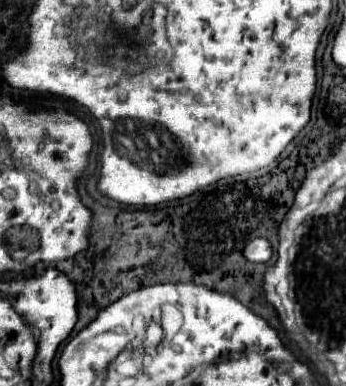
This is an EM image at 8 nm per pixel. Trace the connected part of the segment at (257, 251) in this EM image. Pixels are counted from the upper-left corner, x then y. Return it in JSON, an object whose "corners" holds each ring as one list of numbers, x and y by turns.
{"corners":[[253,239,249,245,245,245,243,255,253,263,267,263,273,257,273,247,267,239]]}

